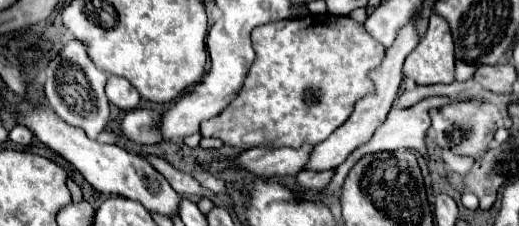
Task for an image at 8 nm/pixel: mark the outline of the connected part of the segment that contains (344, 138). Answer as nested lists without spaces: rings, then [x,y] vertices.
[[[411,17],[397,31],[397,37],[395,37],[393,45],[389,49],[385,49],[385,59],[381,61],[381,65],[377,69],[373,69],[373,73],[371,73],[373,83],[375,83],[375,91],[369,97],[363,97],[363,101],[357,101],[355,111],[349,117],[349,121],[345,121],[345,125],[341,125],[341,129],[337,129],[337,133],[333,133],[333,137],[325,139],[321,145],[315,145],[315,149],[311,153],[311,159],[307,163],[307,169],[325,171],[325,169],[339,167],[347,159],[349,153],[353,153],[359,145],[363,145],[363,143],[367,143],[371,139],[375,129],[387,119],[387,113],[393,107],[393,101],[395,101],[397,91],[399,91],[399,85],[403,81],[403,73],[401,73],[403,61],[417,47],[417,43],[419,43],[419,37],[417,37],[417,29],[413,29],[413,17]]]

